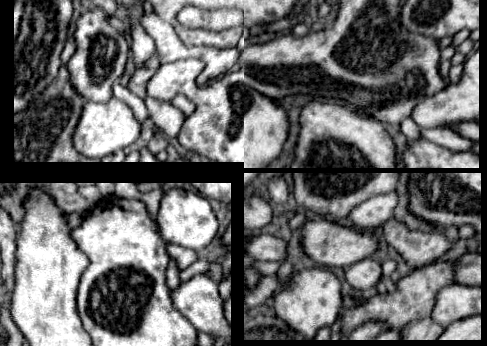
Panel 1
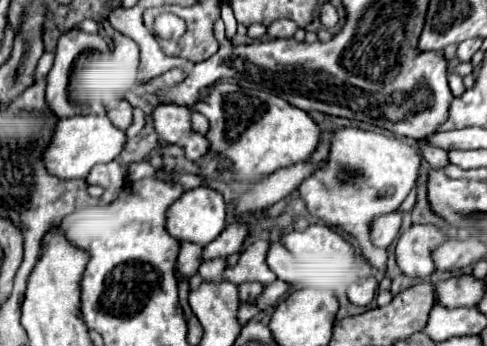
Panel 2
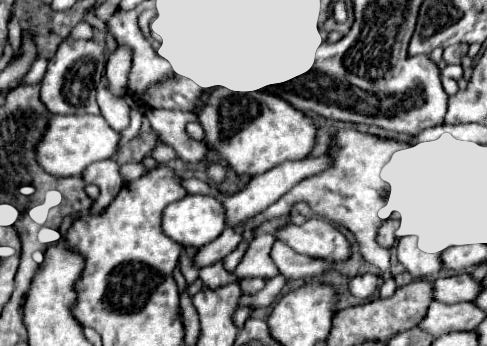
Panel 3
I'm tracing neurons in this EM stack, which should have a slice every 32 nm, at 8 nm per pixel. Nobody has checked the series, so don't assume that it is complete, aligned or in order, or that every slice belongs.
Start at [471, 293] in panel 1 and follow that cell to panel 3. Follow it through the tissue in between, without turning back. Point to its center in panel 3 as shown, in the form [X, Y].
[442, 318]

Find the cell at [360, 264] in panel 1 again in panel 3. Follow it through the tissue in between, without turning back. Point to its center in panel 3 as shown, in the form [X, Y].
[361, 287]

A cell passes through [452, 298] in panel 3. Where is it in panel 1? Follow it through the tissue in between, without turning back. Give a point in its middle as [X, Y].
[471, 270]

